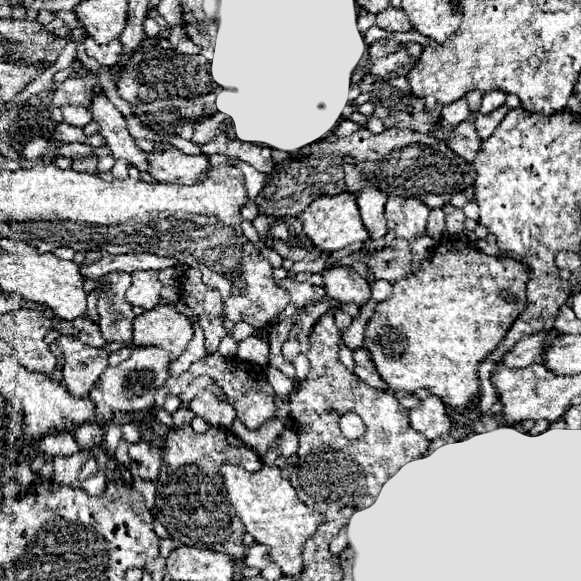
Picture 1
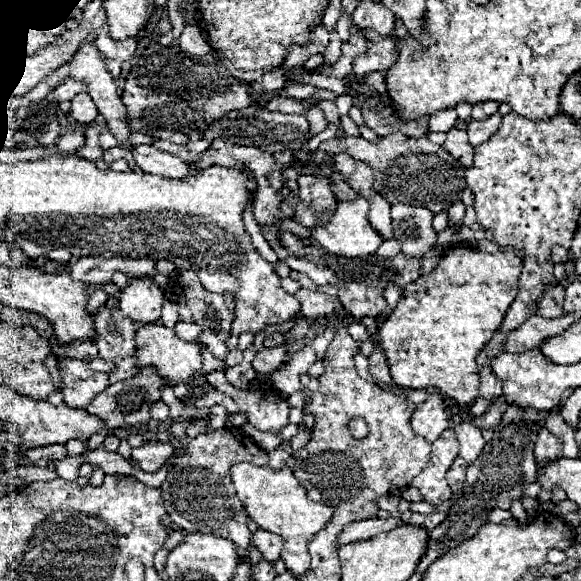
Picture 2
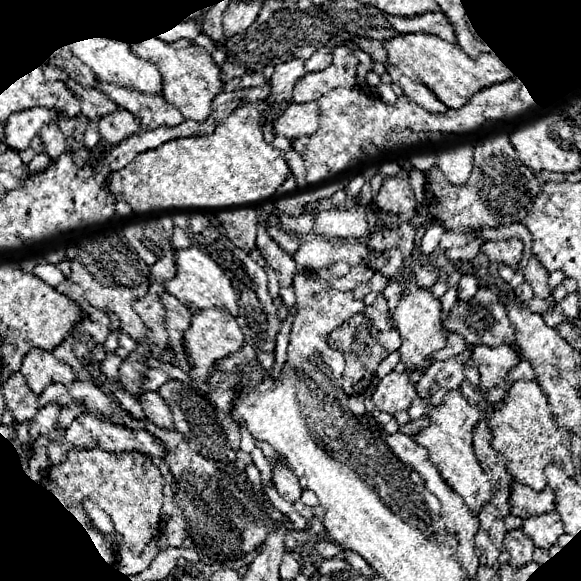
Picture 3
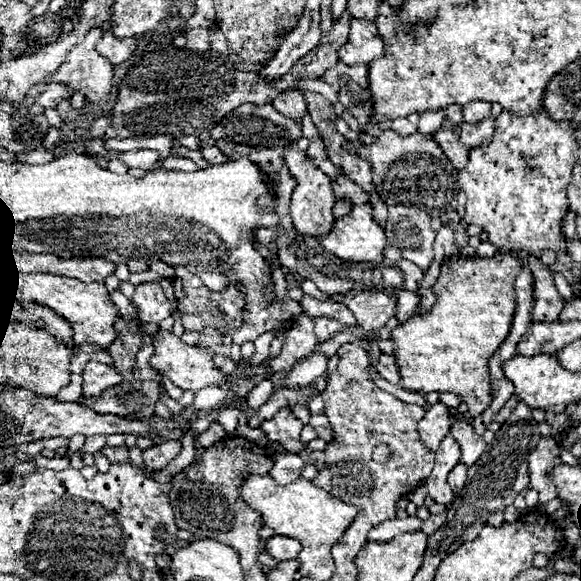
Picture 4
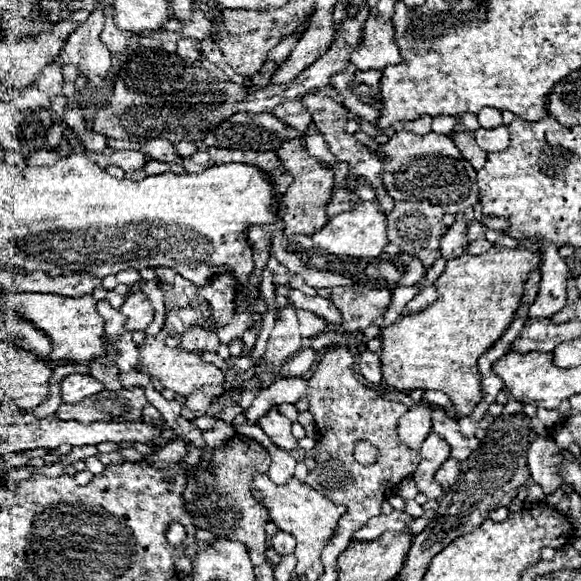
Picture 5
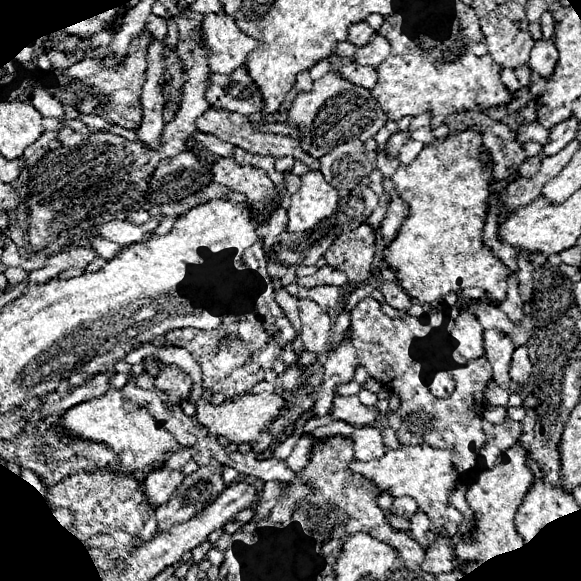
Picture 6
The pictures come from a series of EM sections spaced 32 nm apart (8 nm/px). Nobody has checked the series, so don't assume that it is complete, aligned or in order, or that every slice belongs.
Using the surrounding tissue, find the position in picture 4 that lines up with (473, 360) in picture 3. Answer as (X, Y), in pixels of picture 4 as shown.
(116, 370)

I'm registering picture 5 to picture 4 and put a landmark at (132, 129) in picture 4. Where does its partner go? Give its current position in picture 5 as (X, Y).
(129, 130)

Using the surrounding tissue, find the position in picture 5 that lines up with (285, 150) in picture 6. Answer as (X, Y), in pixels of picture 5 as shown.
(366, 168)

